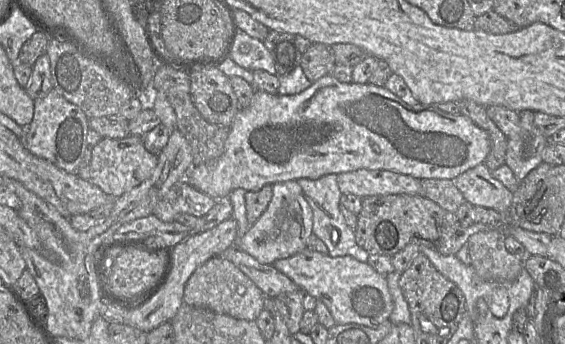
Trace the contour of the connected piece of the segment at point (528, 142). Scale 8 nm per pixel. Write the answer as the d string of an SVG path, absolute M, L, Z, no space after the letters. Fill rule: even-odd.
M531 110L518 112L520 132L507 142L505 165L514 173L520 182L543 162L543 151L548 145L548 138L542 136L534 124L534 113Z

